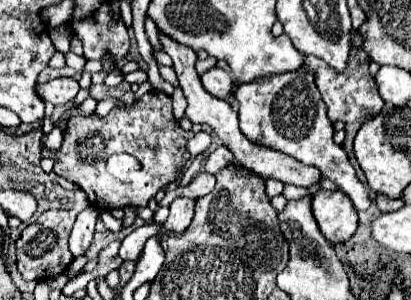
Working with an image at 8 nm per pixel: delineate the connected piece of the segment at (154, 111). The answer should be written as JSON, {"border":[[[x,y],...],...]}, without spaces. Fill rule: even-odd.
{"border":[[[149,90],[141,100],[133,102],[131,106],[123,106],[123,108],[113,108],[105,118],[99,118],[95,112],[89,116],[73,116],[67,124],[65,136],[63,136],[63,144],[61,150],[57,154],[53,154],[53,150],[43,150],[41,156],[43,158],[53,158],[55,166],[53,172],[75,182],[89,198],[91,206],[95,208],[103,208],[103,210],[115,210],[115,208],[127,208],[127,206],[147,206],[147,202],[169,182],[173,182],[185,162],[189,160],[189,152],[185,150],[187,140],[193,138],[191,130],[183,130],[175,116],[173,116],[173,106],[171,106],[171,98],[161,92],[161,90]],[[113,154],[131,154],[133,158],[139,160],[139,166],[129,170],[125,180],[117,180],[111,174],[107,174],[107,158]]]}

